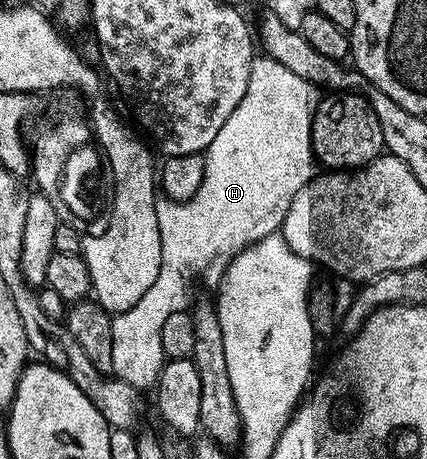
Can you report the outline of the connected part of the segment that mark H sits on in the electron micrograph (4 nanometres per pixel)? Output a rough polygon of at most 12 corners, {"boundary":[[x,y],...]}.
{"boundary":[[265,54],[156,201],[162,266],[112,317],[112,375],[151,389],[162,326],[281,231],[318,172],[319,88]]}

